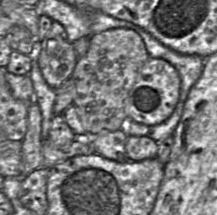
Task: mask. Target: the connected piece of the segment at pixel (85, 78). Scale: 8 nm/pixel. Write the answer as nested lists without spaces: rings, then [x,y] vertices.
[[[113,28],[90,37],[88,51],[78,58],[71,75],[75,84],[73,105],[87,135],[94,137],[121,128],[127,118],[130,90],[148,58],[144,41],[135,30]]]

